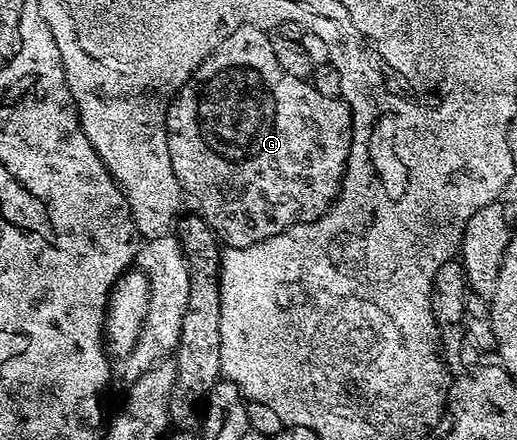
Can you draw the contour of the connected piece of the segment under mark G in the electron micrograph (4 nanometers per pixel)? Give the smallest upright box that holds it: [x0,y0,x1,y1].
[166,24,352,248]

